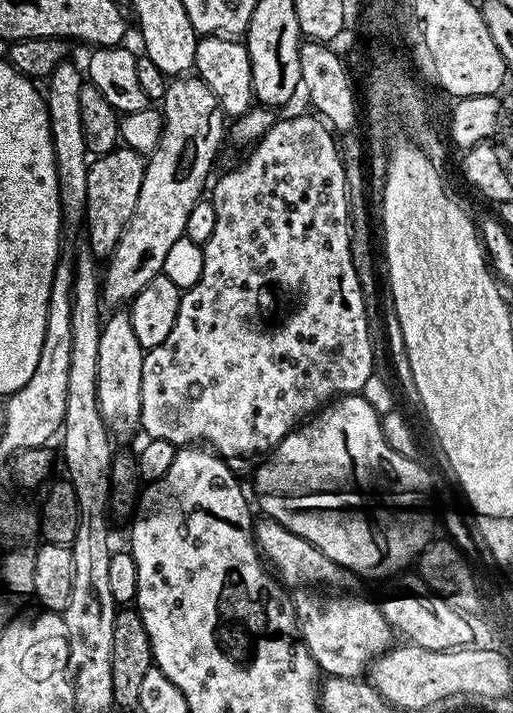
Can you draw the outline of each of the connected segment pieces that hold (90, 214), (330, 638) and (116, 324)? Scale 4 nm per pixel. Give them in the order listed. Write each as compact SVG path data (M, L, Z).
M118 146L110 154L95 157L89 163L86 178L86 228L88 224L87 251L96 258L107 258L118 246L134 206L138 206L138 193L142 191L145 157L132 148Z
M257 519L254 539L261 557L271 565L290 593L296 606L299 639L304 641L321 673L351 680L363 677L372 661L393 647L394 629L382 614L379 603L371 604L356 593L361 584L356 573L335 564L322 550L306 542L306 538L284 528L276 520Z
M116 310L112 317L103 321L98 338L98 410L104 419L104 425L109 433L118 432L128 436L137 431L140 422L140 403L142 402L142 362L146 349L134 338L134 326L130 326L127 311Z

